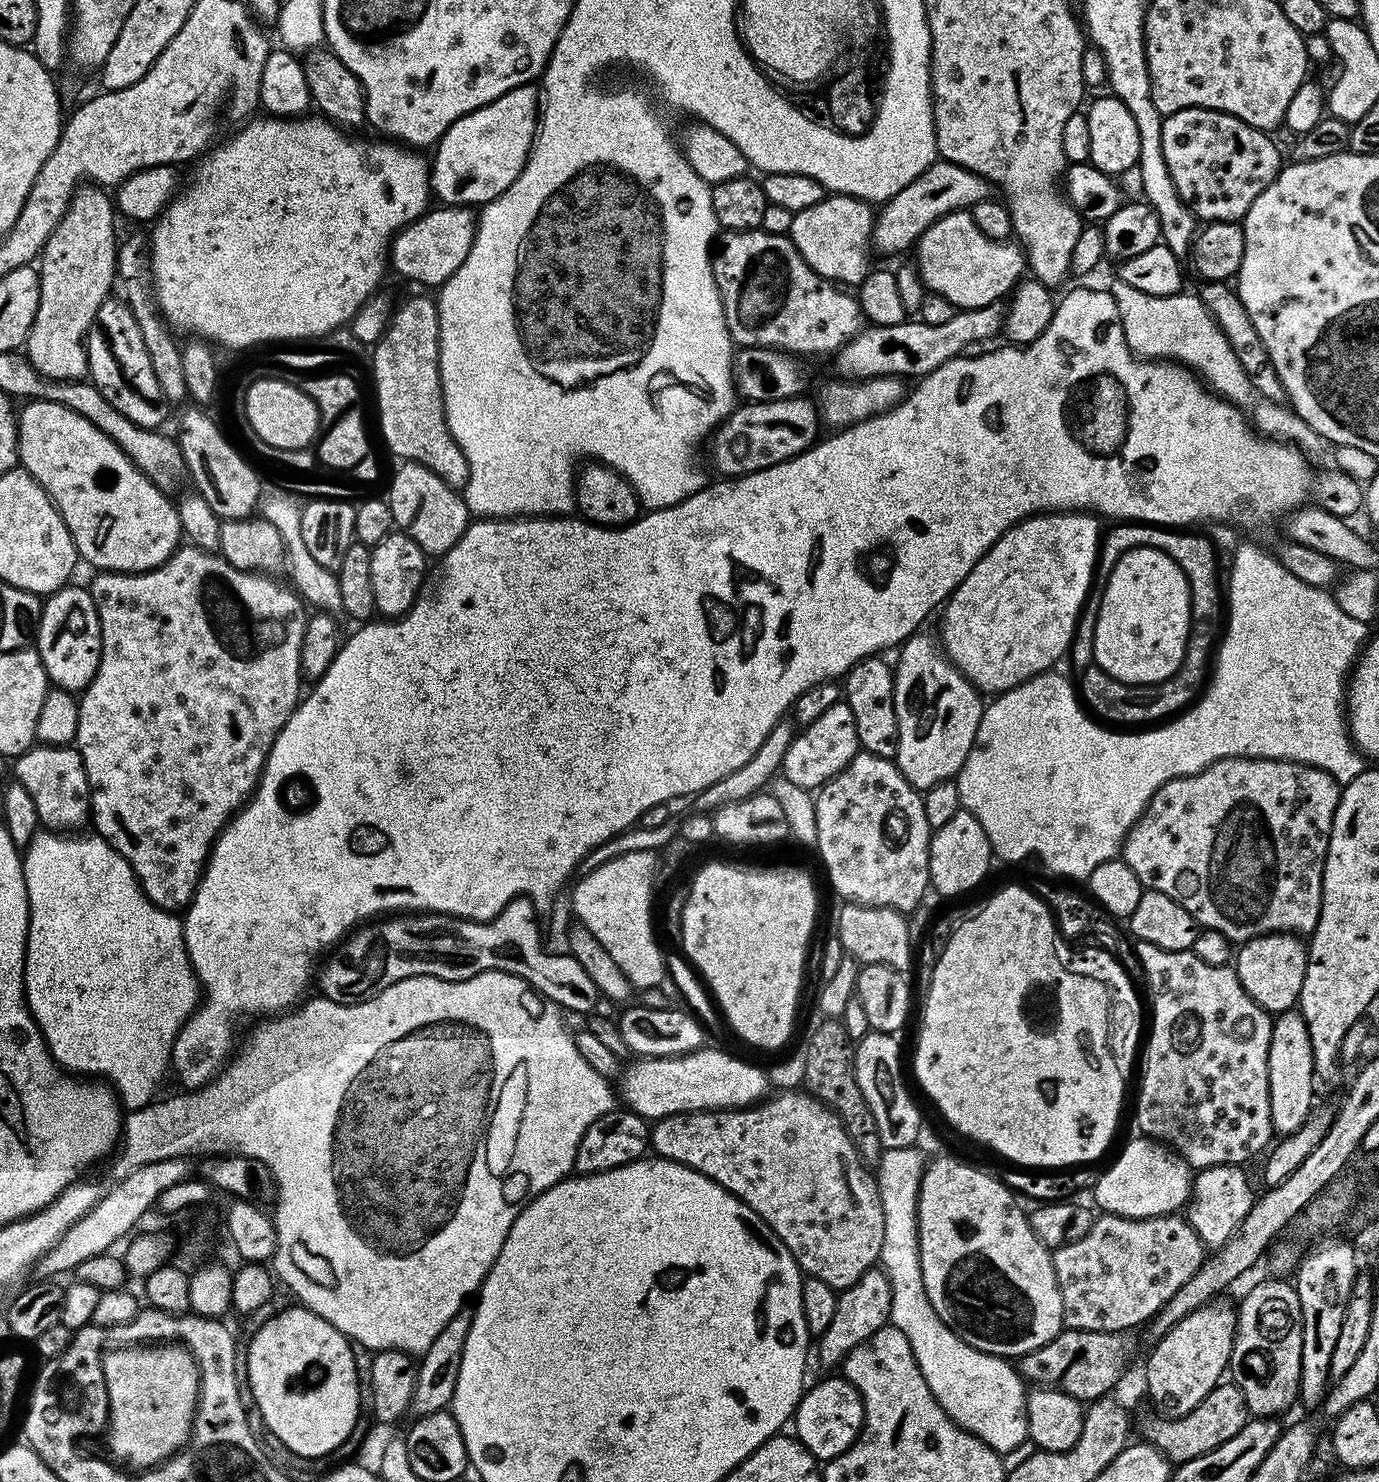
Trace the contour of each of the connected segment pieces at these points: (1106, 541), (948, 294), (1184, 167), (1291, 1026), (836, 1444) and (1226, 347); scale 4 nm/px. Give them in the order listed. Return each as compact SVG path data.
M1116 522L1111 525L1112 529L1103 533L1098 555L1096 558L1096 570L1100 576L1110 578L1110 570L1118 562L1120 554L1124 552L1124 544L1131 548L1157 548L1164 552L1170 559L1184 571L1188 579L1188 589L1192 592L1193 617L1209 616L1216 620L1222 616L1222 580L1216 573L1216 548L1204 536L1199 536L1196 530L1177 530L1172 526L1158 524L1145 524L1143 522Z
M968 210L951 212L934 222L916 241L915 252L914 263L925 289L946 298L960 310L1003 301L1026 272L1026 257L1019 243L986 238Z
M1187 108L1186 110L1178 110L1174 114L1164 117L1164 121L1162 122L1162 154L1166 157L1166 166L1170 170L1170 178L1174 180L1174 190L1178 190L1182 202L1186 202L1189 210L1196 215L1197 221L1214 224L1218 222L1243 221L1245 214L1247 214L1254 202L1254 198L1258 198L1258 194L1262 194L1262 190L1266 190L1266 186L1274 183L1276 175L1282 167L1280 152L1276 149L1275 142L1268 136L1271 135L1267 131L1250 126L1246 122L1239 120L1236 116L1231 116L1218 110L1210 110L1209 108Z
M1298 1010L1281 1012L1273 1019L1270 1034L1270 1054L1266 1058L1270 1078L1270 1122L1272 1131L1283 1138L1294 1134L1313 1115L1312 1099L1318 1081L1314 1070L1314 1050L1310 1046L1310 1030Z
M828 1374L825 1380L809 1387L800 1397L794 1413L794 1435L817 1462L838 1458L855 1442L864 1429L864 1407L858 1390L840 1374Z
M1117 279L1110 291L1116 300L1122 330L1130 350L1145 360L1166 360L1192 369L1211 391L1237 406L1251 401L1254 389L1249 369L1244 369L1238 353L1232 349L1229 333L1220 328L1220 321L1204 305L1199 295L1155 296L1142 294L1134 286Z

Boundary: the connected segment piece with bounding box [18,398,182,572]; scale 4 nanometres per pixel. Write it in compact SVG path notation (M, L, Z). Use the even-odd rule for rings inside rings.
M32 398L18 412L18 460L46 490L72 535L79 559L102 572L149 572L162 566L182 544L176 504L98 426L74 414L67 403Z

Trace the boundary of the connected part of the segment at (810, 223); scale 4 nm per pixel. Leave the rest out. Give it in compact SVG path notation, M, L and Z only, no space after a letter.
M828 194L822 202L818 202L818 206L795 213L787 235L798 254L802 254L802 258L806 258L808 265L824 280L858 286L870 271L868 252L873 251L873 223L874 208L869 201L859 200L857 196Z

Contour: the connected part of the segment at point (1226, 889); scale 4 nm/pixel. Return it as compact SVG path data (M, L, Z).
M1245 756L1219 760L1208 768L1203 768L1198 774L1174 778L1156 791L1154 798L1124 839L1122 859L1130 866L1130 870L1134 870L1134 874L1138 874L1138 882L1147 891L1174 898L1174 902L1178 902L1178 906L1182 906L1182 910L1186 910L1186 914L1190 914L1190 918L1194 918L1201 929L1218 930L1218 934L1231 940L1233 945L1239 946L1259 936L1269 936L1271 932L1310 934L1318 926L1320 917L1324 863L1341 791L1341 785L1336 783L1329 772L1311 768L1309 764L1297 764L1294 760L1255 760Z

